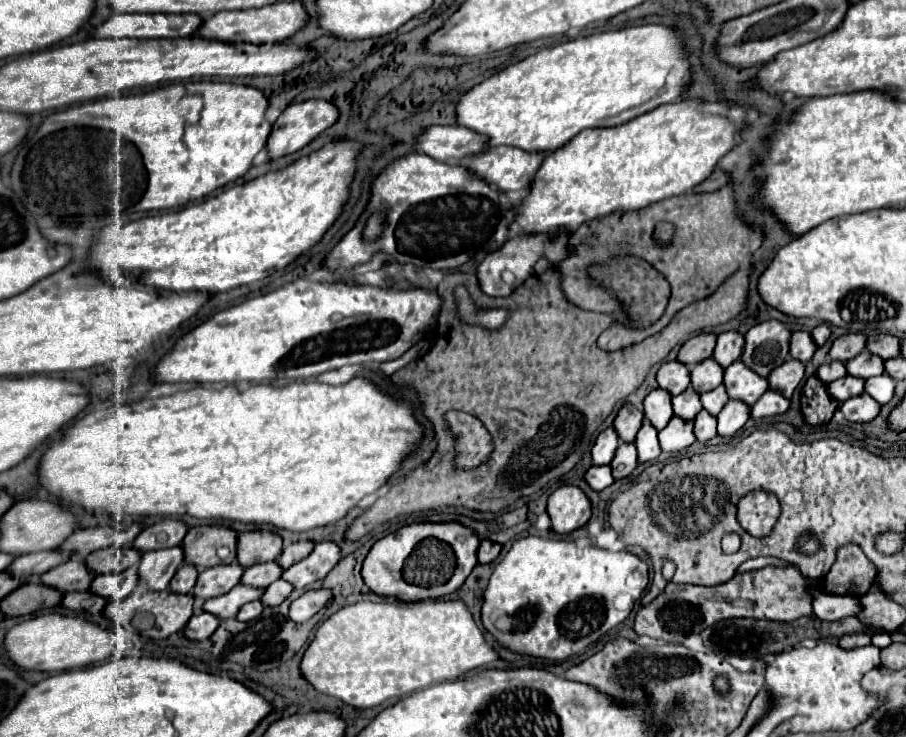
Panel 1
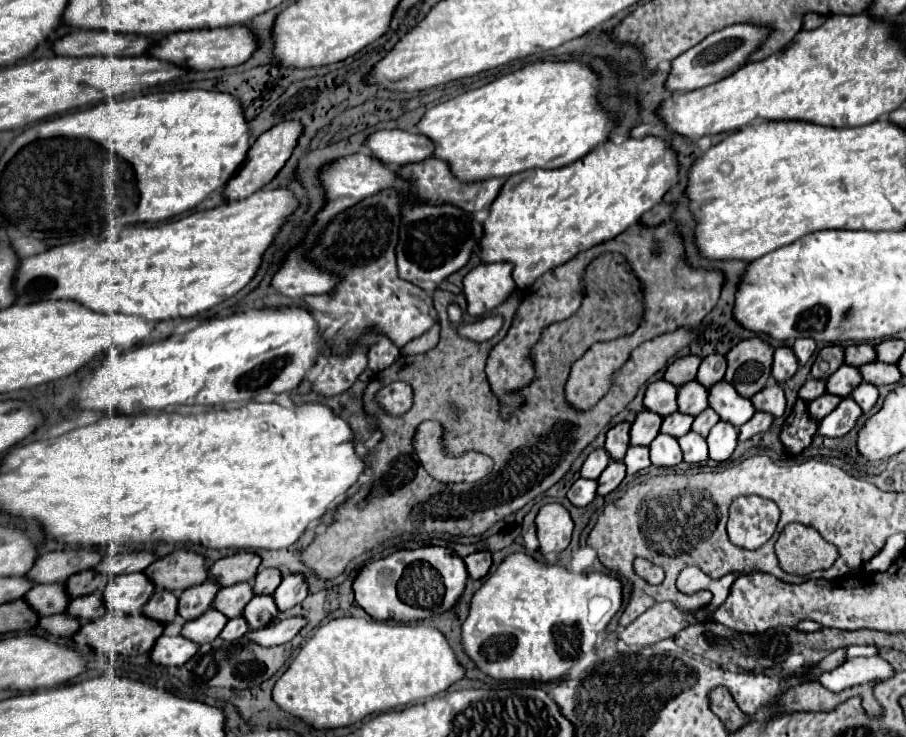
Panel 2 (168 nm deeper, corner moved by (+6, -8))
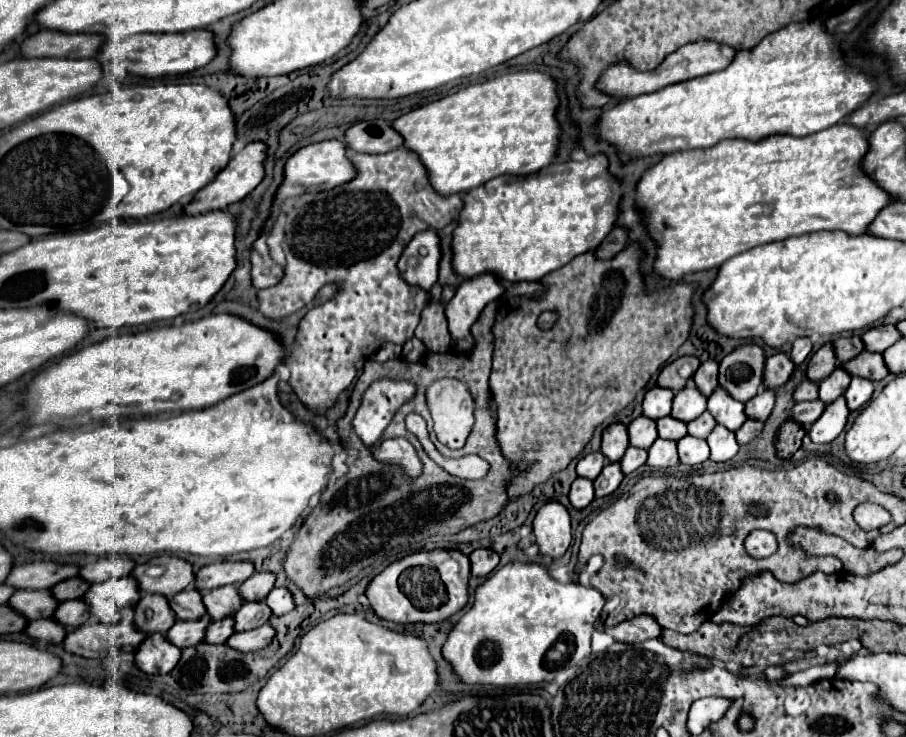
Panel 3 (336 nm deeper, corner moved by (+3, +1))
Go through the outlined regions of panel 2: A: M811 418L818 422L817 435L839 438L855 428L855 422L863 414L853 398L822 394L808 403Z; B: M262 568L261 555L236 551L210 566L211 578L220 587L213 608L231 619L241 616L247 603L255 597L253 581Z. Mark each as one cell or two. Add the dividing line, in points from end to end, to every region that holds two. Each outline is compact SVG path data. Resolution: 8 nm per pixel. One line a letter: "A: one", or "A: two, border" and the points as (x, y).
A: two, border (844, 399), (831, 411), (818, 422)
B: two, border (252, 583), (249, 581), (239, 581), (220, 587)

